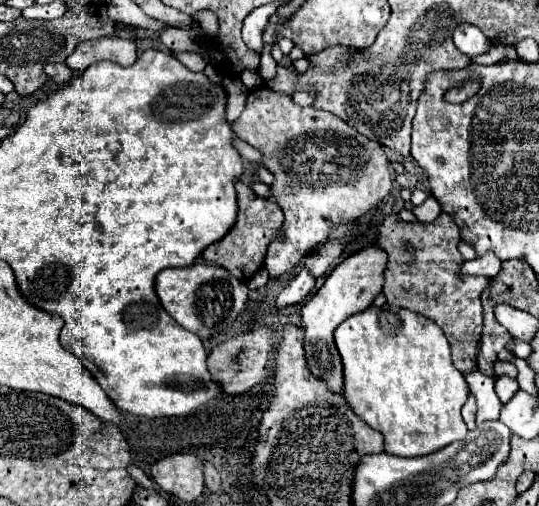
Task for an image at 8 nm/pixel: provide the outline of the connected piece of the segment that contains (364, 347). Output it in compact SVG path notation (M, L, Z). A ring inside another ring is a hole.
M395 304L369 306L341 322L335 344L343 360L345 398L361 420L385 436L385 452L423 456L465 438L461 406L469 388L453 366L449 340L435 320Z

